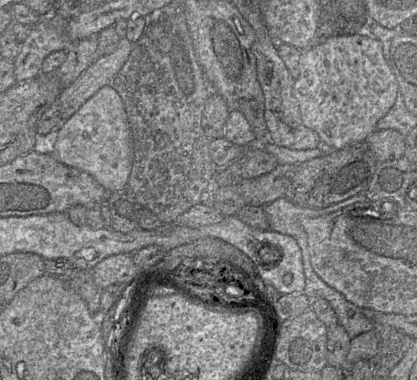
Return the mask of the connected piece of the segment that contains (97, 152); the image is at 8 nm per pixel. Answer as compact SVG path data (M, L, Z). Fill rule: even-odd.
M111 86L98 90L61 124L52 155L65 166L91 175L107 192L126 190L134 162L133 139L124 103Z

